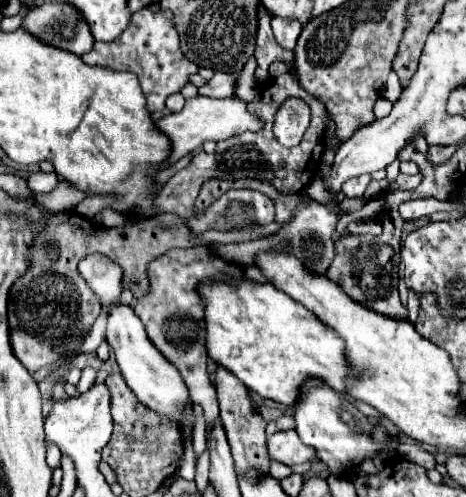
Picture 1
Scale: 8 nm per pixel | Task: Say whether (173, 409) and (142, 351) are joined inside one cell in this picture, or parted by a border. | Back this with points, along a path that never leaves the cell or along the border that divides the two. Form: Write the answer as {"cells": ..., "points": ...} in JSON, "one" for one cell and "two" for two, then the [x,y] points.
{"cells":"one","points":[[160,374]]}

